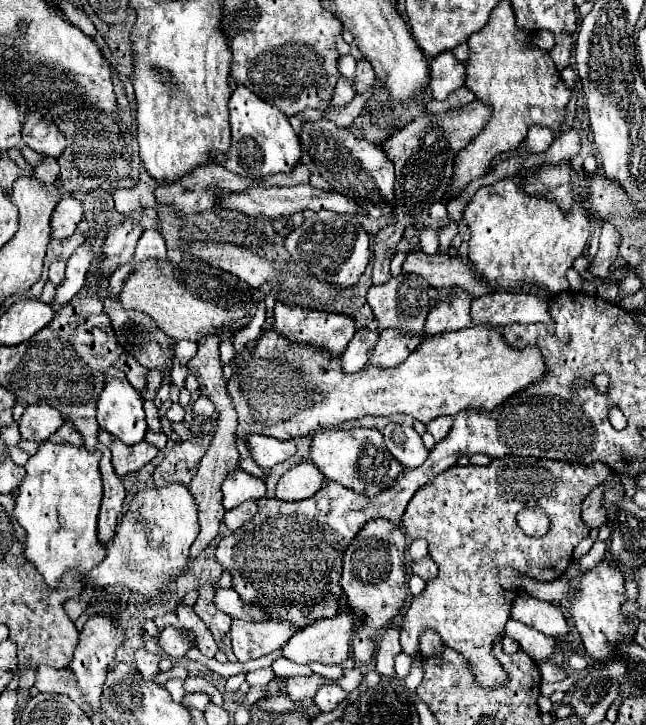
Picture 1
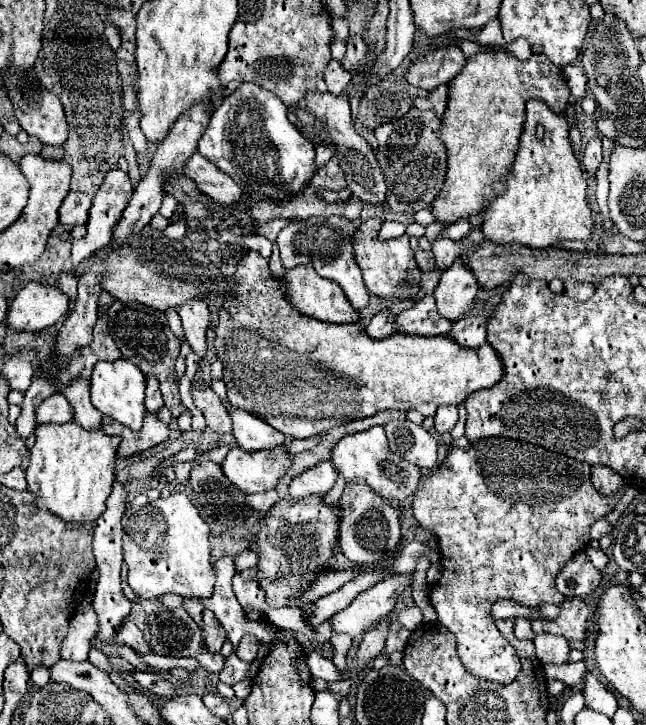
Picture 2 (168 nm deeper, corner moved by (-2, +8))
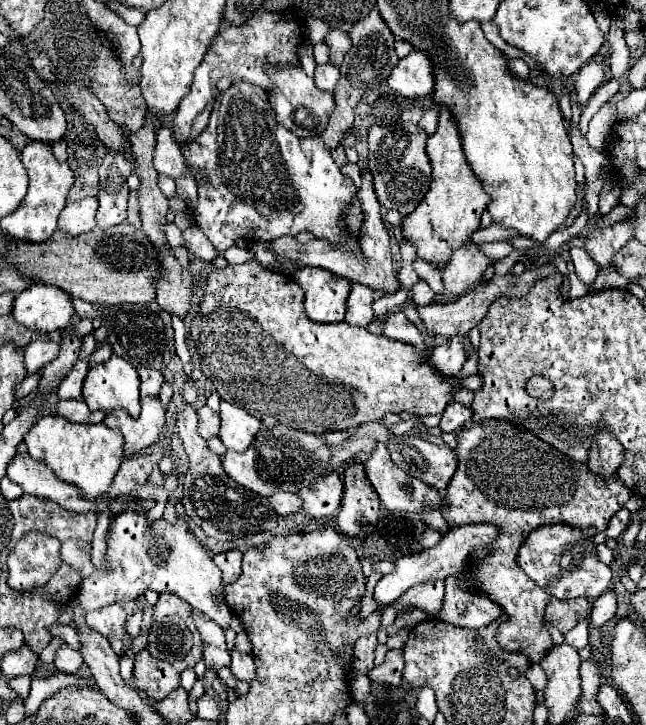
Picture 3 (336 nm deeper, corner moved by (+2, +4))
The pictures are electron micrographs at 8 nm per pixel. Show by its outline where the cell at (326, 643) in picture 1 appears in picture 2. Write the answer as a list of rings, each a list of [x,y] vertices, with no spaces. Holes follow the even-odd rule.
[[[394,574],[390,578],[384,578],[382,582],[378,582],[376,586],[372,586],[370,590],[362,592],[348,608],[340,610],[338,614],[332,616],[332,630],[334,632],[346,632],[352,638],[362,636],[370,626],[374,626],[380,618],[384,618],[386,614],[390,614],[394,610],[394,604],[398,600],[398,596],[412,584],[412,574]]]

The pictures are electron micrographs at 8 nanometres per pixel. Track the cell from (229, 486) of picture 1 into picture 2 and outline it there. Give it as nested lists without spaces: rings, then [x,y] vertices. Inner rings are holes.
[[[286,444],[256,452],[230,448],[228,456],[222,462],[222,470],[228,480],[242,492],[256,494],[276,488],[276,484],[286,476],[290,462],[292,456]]]

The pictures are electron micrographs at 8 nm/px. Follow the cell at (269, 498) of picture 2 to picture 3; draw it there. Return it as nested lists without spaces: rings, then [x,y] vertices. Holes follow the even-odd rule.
[[[276,492],[274,496],[270,496],[270,506],[280,516],[296,514],[296,512],[300,512],[300,498],[296,494],[292,494],[292,492]]]

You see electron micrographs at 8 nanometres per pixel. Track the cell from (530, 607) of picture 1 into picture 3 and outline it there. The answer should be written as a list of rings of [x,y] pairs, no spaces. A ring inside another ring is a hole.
[[[456,576],[446,578],[446,596],[440,610],[440,618],[444,622],[470,630],[480,630],[490,622],[498,620],[500,614],[502,608],[492,604],[486,596],[460,590],[456,584]]]

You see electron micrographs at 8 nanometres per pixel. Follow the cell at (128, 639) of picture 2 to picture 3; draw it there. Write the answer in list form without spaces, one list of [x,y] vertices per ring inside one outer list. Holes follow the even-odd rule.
[[[112,604],[112,606],[106,606],[102,610],[88,612],[86,614],[86,624],[90,628],[94,628],[96,632],[100,632],[104,638],[112,638],[116,634],[124,640],[128,636],[126,630],[124,630],[126,612],[120,604]]]

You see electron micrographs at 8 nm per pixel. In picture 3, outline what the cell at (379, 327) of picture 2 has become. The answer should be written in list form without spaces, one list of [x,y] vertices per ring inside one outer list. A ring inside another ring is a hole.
[[[394,312],[394,314],[388,314],[388,316],[384,318],[384,322],[382,322],[382,334],[384,334],[386,338],[412,344],[412,346],[418,348],[420,352],[426,348],[420,330],[418,330],[402,312]]]

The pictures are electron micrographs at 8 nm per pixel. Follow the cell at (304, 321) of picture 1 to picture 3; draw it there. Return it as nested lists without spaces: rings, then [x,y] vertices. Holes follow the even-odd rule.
[[[304,266],[294,274],[304,290],[304,308],[314,322],[342,322],[346,314],[346,298],[350,282],[314,266]]]

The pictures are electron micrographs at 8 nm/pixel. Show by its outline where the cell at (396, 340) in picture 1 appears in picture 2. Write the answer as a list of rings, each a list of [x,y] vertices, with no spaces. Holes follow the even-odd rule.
[[[422,296],[414,308],[398,314],[396,318],[398,332],[406,334],[420,334],[420,336],[446,336],[450,332],[452,322],[438,314],[434,296]]]

